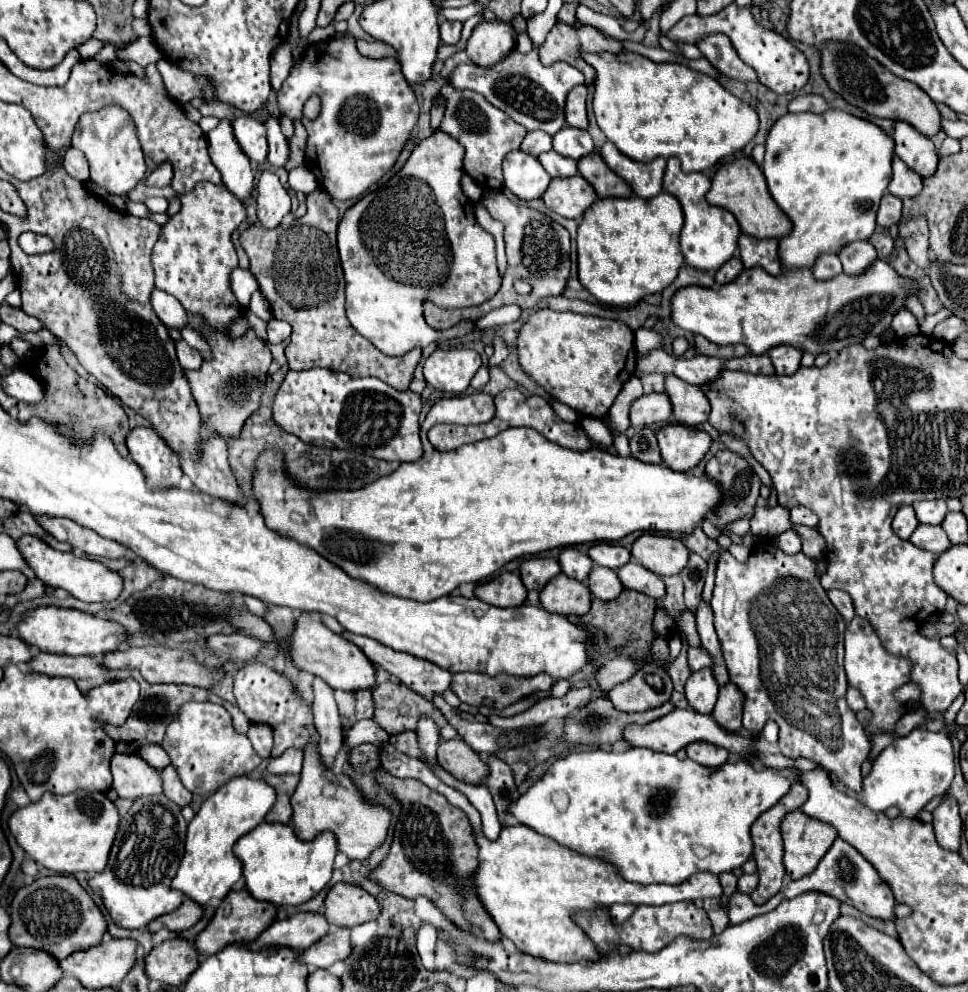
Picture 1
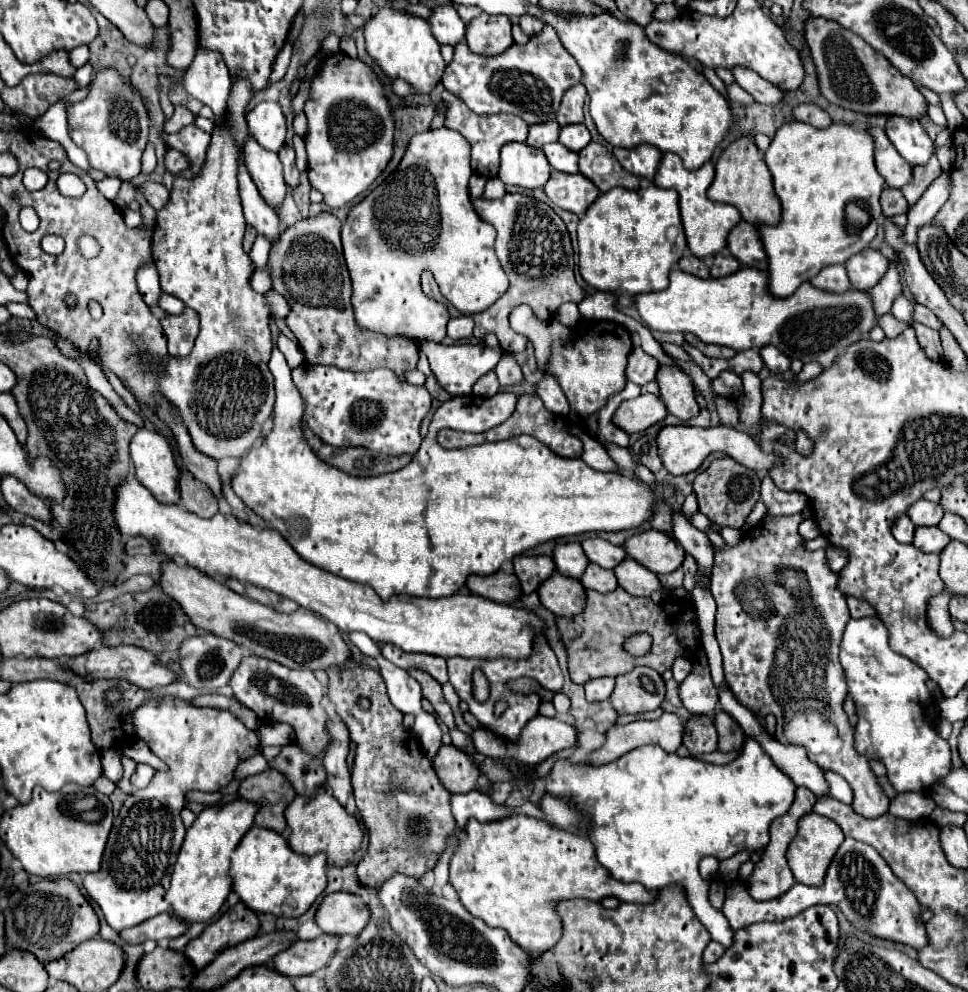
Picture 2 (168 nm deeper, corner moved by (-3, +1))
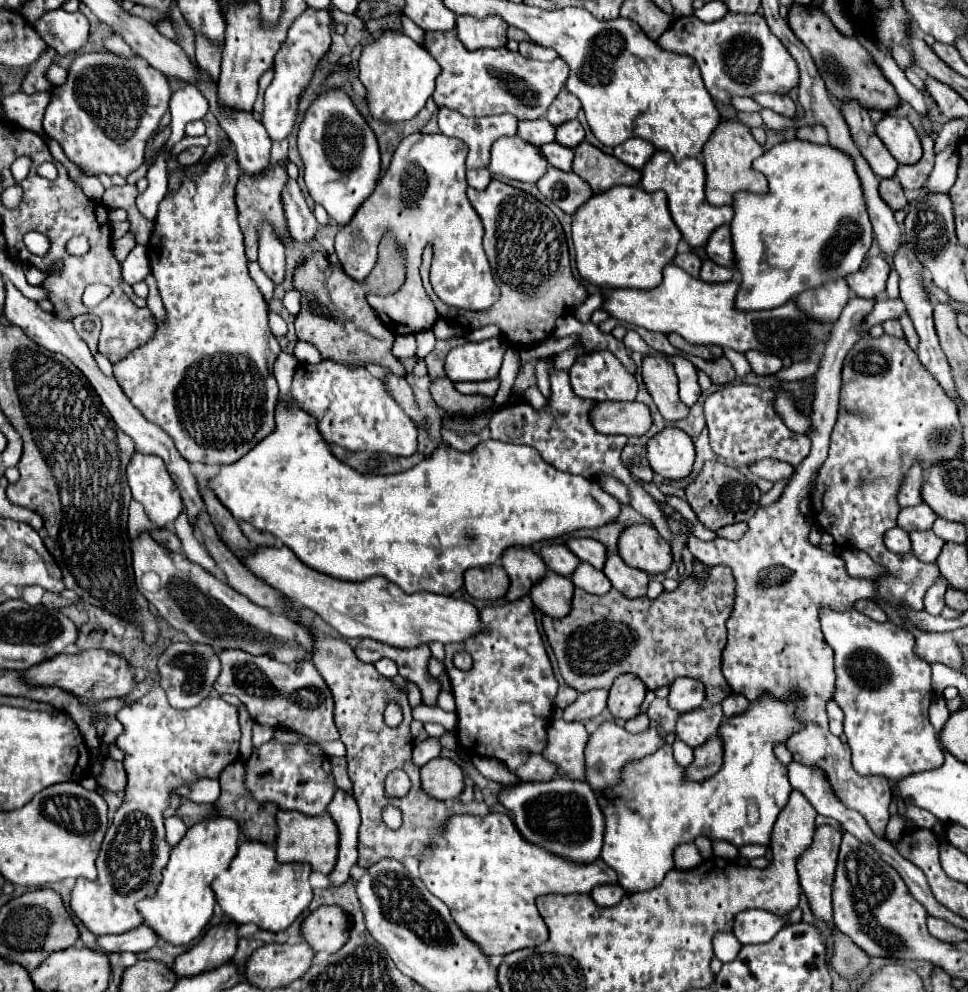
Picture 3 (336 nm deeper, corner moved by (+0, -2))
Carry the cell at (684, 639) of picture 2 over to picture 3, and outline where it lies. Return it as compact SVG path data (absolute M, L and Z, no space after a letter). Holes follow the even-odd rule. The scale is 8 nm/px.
M714 566L710 568L706 586L700 588L690 576L680 582L678 590L662 592L656 600L648 598L628 600L620 596L620 592L616 592L614 588L604 596L594 596L584 590L576 590L572 612L560 620L544 616L542 626L556 654L564 682L578 692L588 692L592 688L610 688L614 678L626 672L636 674L650 690L670 684L678 676L690 676L702 680L702 684L706 686L706 700L710 704L718 704L724 696L732 694L720 670L722 650L726 646L726 620L730 618L732 608L734 608L732 572L728 572L728 568L724 566Z

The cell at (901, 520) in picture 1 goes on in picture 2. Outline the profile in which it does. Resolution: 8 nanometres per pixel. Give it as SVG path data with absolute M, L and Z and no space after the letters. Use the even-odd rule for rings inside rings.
M901 515L893 525L893 537L899 543L913 543L913 533L915 533L913 521L907 515Z

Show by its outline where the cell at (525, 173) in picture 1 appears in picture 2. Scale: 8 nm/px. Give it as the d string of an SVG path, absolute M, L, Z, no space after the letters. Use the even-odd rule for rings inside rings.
M507 143L501 149L501 165L497 177L505 185L539 189L549 181L551 165L541 149L527 143Z

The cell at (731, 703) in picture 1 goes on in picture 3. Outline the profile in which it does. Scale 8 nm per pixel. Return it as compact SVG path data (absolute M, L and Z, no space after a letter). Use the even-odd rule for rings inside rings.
M712 736L694 750L694 762L686 768L688 780L706 780L714 776L724 762L724 746L720 736Z

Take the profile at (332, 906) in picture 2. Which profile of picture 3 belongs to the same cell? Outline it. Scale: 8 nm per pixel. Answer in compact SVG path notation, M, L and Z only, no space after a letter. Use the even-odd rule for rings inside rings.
M320 906L302 924L302 936L316 952L338 952L350 938L350 924L340 906Z

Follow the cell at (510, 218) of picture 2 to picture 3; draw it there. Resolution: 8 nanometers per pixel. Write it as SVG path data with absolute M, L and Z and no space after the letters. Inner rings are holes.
M492 180L486 190L468 188L468 200L484 222L484 250L494 280L502 290L502 296L492 308L484 312L466 312L444 304L434 294L428 280L432 262L430 246L426 246L420 266L424 288L432 298L438 314L442 318L452 320L456 326L462 326L464 330L474 330L486 324L496 324L500 328L500 336L508 340L512 348L520 350L530 348L532 344L536 346L540 344L540 340L552 336L554 322L558 316L570 312L574 306L586 302L588 298L586 288L572 276L564 230L548 206L544 206L534 196L500 180Z

